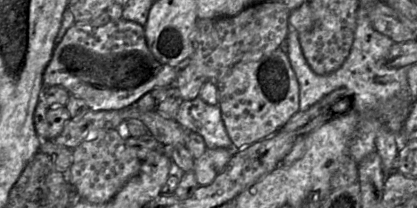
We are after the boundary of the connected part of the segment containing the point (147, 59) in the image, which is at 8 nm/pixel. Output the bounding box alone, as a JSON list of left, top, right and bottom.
[43,18,180,111]

